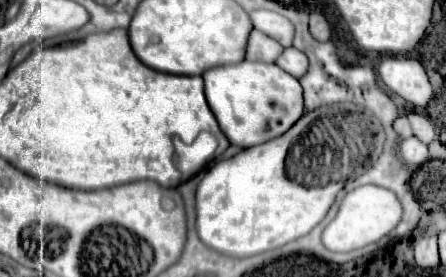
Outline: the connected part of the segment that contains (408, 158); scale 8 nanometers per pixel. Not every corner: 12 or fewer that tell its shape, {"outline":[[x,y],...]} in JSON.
{"outline":[[414,136],[400,144],[400,158],[416,170],[430,158],[428,146]]}

